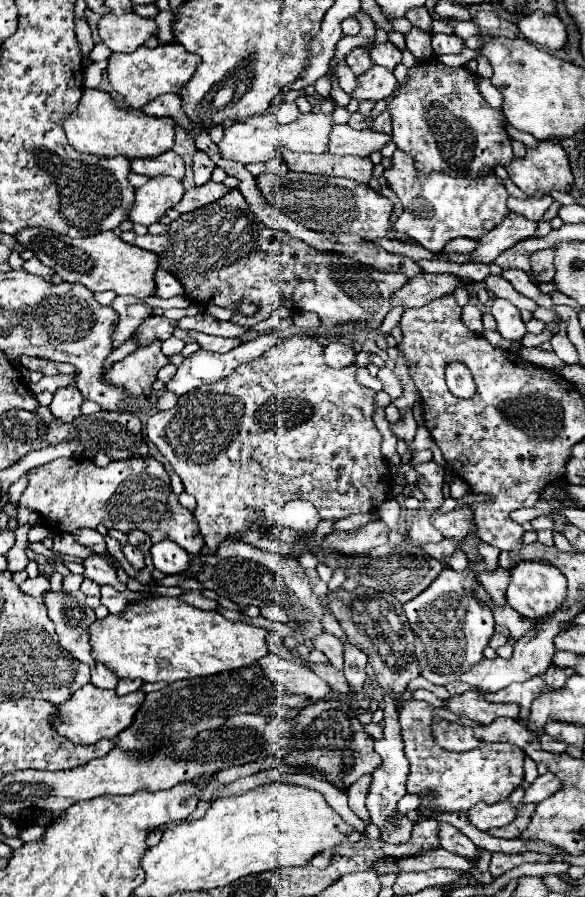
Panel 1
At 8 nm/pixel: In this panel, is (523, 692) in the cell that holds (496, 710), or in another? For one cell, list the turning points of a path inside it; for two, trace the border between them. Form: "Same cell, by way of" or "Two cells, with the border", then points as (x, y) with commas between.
Two cells, with the border (483, 694), (483, 696), (488, 701), (491, 702), (507, 704), (513, 703), (519, 705), (521, 709), (519, 714), (519, 720)

